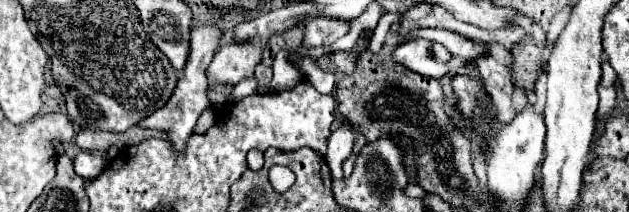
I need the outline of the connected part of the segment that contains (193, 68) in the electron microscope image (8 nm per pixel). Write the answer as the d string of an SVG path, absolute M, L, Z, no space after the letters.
M197 25L197 27L193 27L189 57L187 57L185 67L179 73L179 81L177 81L177 85L173 89L171 99L161 109L157 109L153 115L149 115L143 121L139 121L139 125L145 127L145 129L159 129L159 131L163 131L169 137L169 143L171 143L175 155L183 155L185 153L187 139L191 137L193 127L195 127L199 115L205 109L211 107L211 101L207 97L207 77L205 77L205 71L207 71L207 67L209 67L215 51L219 49L221 33L223 31L217 29L215 25Z

